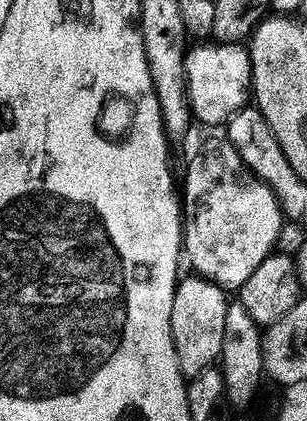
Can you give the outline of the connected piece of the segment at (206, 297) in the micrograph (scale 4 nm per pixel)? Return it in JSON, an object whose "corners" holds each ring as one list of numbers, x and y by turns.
{"corners":[[187,274,176,283,171,315,171,337,177,354,177,366,184,378,201,374,212,367,222,354,225,316,229,305,228,293,202,276]]}

